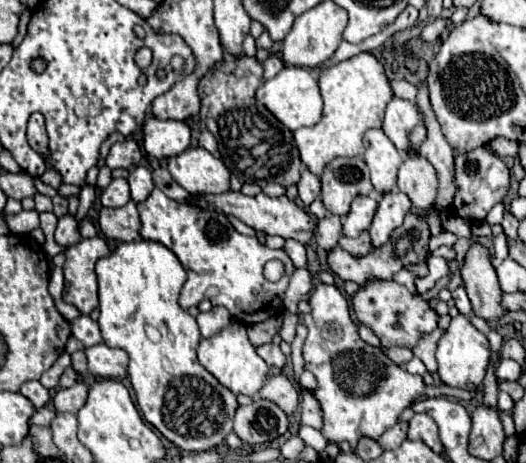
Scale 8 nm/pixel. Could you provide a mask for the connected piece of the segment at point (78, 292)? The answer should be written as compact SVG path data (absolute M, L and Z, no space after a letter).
M102 237L82 239L66 249L62 299L74 305L82 315L90 315L90 311L98 307L98 283L94 265L100 257L106 255L110 255L110 249Z

